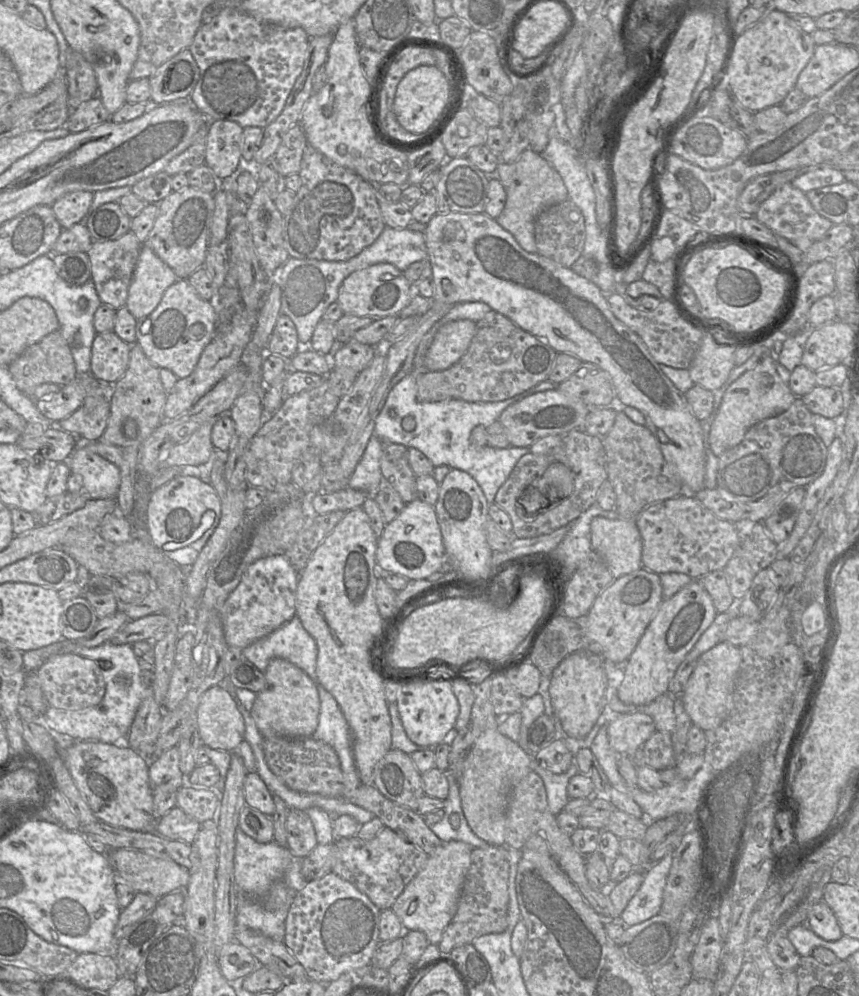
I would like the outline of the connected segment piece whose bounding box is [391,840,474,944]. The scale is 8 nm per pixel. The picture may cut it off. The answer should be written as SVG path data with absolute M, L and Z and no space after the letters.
M462 841L443 842L431 855L420 872L396 899L391 910L400 919L405 931L423 932L429 943L438 944L458 908L465 877L471 865L473 847Z

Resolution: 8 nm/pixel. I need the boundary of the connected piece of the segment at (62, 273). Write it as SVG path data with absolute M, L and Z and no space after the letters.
M86 252L52 254L59 276L72 286L80 286L91 279L91 264Z

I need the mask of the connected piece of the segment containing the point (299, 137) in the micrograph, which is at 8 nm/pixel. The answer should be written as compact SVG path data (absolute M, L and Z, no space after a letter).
M300 124L291 126L283 136L275 153L275 158L285 178L291 174L299 173L303 152L307 143L306 135Z

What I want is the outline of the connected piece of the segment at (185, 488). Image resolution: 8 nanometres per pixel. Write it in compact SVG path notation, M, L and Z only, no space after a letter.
M186 471L151 493L146 511L146 528L156 548L180 567L190 568L219 524L220 517L221 503L214 487L206 478L201 478L199 472Z

